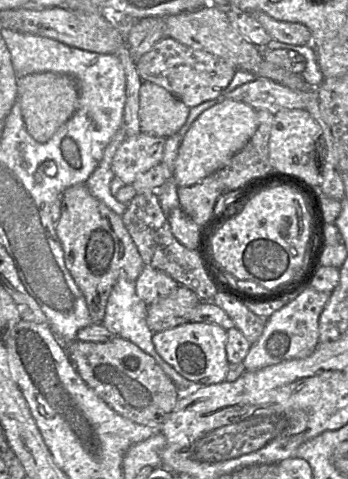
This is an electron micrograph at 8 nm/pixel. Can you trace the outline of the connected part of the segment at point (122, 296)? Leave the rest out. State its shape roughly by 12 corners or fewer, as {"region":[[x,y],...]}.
{"region":[[119,278],[102,324],[150,355],[177,386],[200,386],[180,375],[157,353],[146,323],[147,305],[135,282]]}

